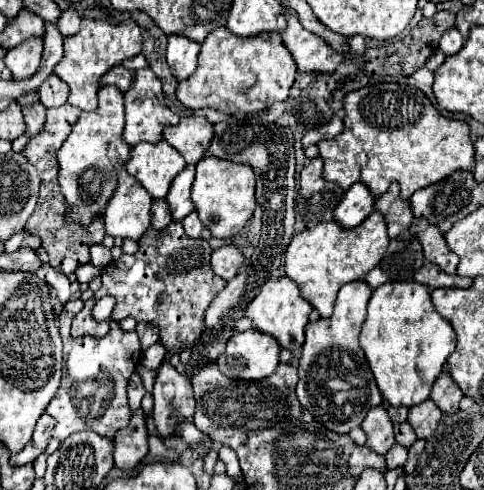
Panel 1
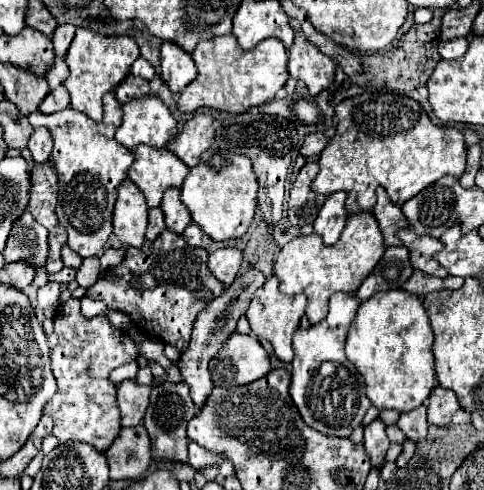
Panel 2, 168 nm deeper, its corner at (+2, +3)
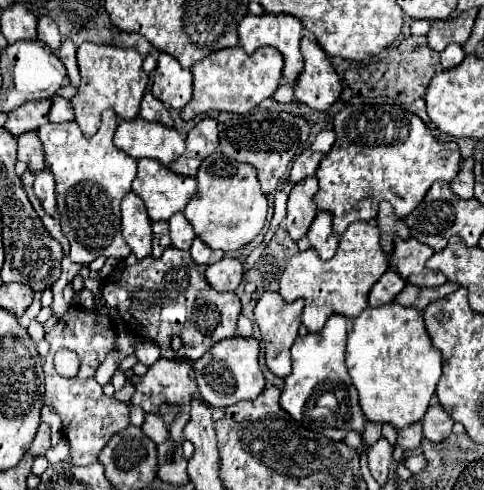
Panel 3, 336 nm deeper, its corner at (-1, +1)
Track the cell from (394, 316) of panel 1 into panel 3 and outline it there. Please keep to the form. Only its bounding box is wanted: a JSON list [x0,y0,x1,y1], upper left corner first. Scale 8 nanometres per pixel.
[346,302,442,428]

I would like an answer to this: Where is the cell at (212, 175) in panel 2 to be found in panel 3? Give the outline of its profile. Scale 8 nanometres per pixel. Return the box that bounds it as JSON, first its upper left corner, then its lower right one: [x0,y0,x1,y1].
[184,152,268,252]

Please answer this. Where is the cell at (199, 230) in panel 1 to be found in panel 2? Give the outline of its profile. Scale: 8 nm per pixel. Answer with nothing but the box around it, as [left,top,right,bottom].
[183,222,213,250]

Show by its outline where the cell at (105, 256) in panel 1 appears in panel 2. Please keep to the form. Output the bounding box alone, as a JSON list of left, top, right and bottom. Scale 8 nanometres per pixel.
[29,94,133,258]

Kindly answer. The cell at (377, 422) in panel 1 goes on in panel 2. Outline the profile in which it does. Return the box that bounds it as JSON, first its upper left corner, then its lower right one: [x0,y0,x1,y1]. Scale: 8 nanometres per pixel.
[363,420,389,468]

